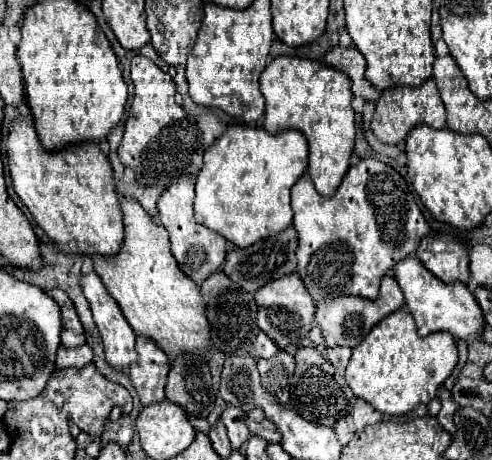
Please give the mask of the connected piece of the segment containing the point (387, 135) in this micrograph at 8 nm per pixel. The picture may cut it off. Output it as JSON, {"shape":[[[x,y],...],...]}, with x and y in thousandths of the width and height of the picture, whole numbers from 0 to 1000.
{"shape":[[[872,170],[848,191],[835,187],[799,187],[778,200],[778,209],[766,217],[766,235],[754,261],[754,283],[758,291],[778,309],[778,313],[815,313],[835,278],[848,270],[868,270],[876,278],[904,278],[904,230],[892,213],[884,174]]]}

